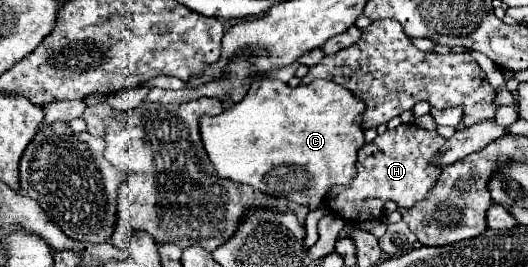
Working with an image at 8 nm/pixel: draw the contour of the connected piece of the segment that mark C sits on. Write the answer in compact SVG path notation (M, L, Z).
M256 79L240 103L234 103L220 115L200 117L200 137L220 177L250 185L264 195L308 203L310 209L316 209L330 187L346 185L356 175L356 153L364 145L364 131L360 129L362 111L364 103L360 99L326 79L314 79L310 85L294 89L276 79Z

